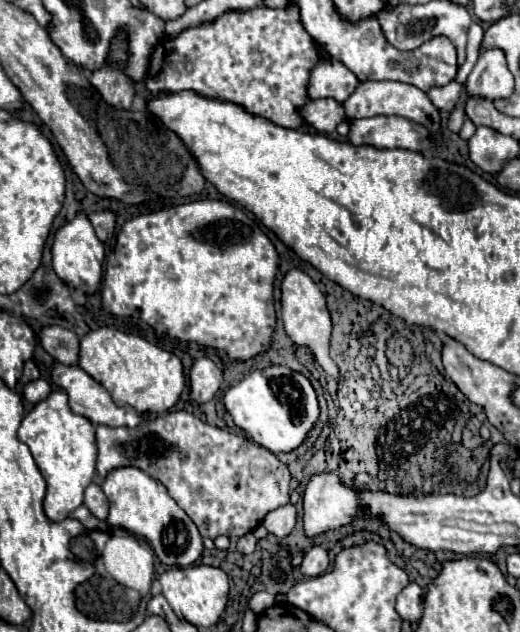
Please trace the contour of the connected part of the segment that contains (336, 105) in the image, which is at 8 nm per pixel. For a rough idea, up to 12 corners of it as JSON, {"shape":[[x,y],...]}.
{"shape":[[332,98],[310,100],[300,108],[304,124],[318,132],[334,132],[346,120]]}

